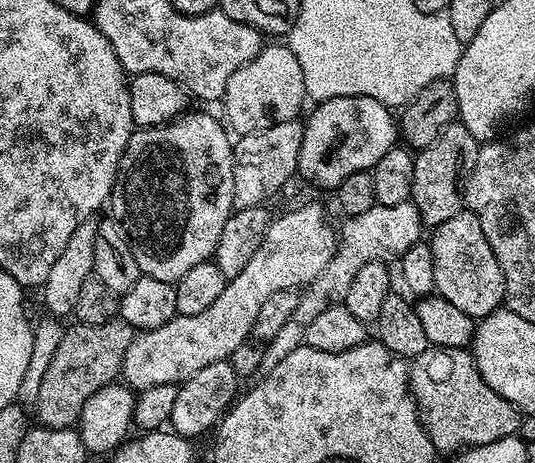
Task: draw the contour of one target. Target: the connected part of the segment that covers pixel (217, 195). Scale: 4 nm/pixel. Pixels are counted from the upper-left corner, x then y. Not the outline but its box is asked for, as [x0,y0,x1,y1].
[108,112,235,284]

